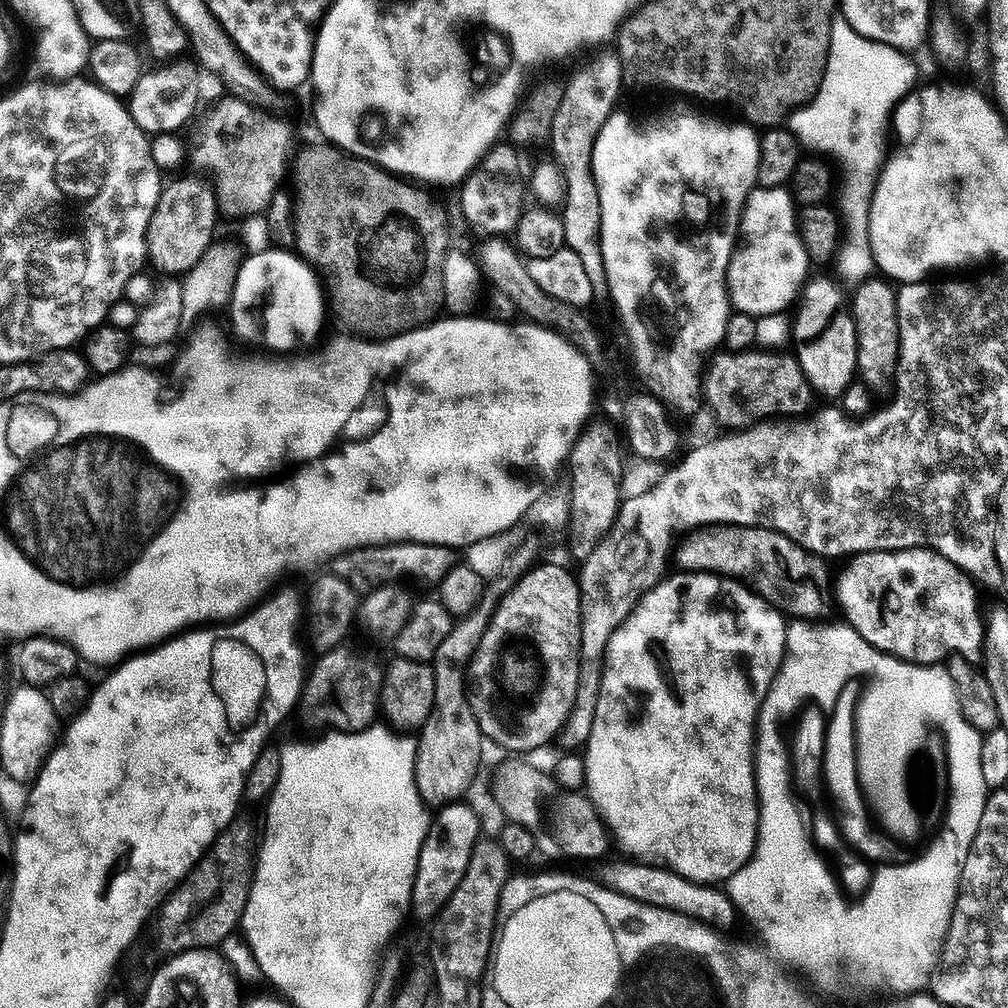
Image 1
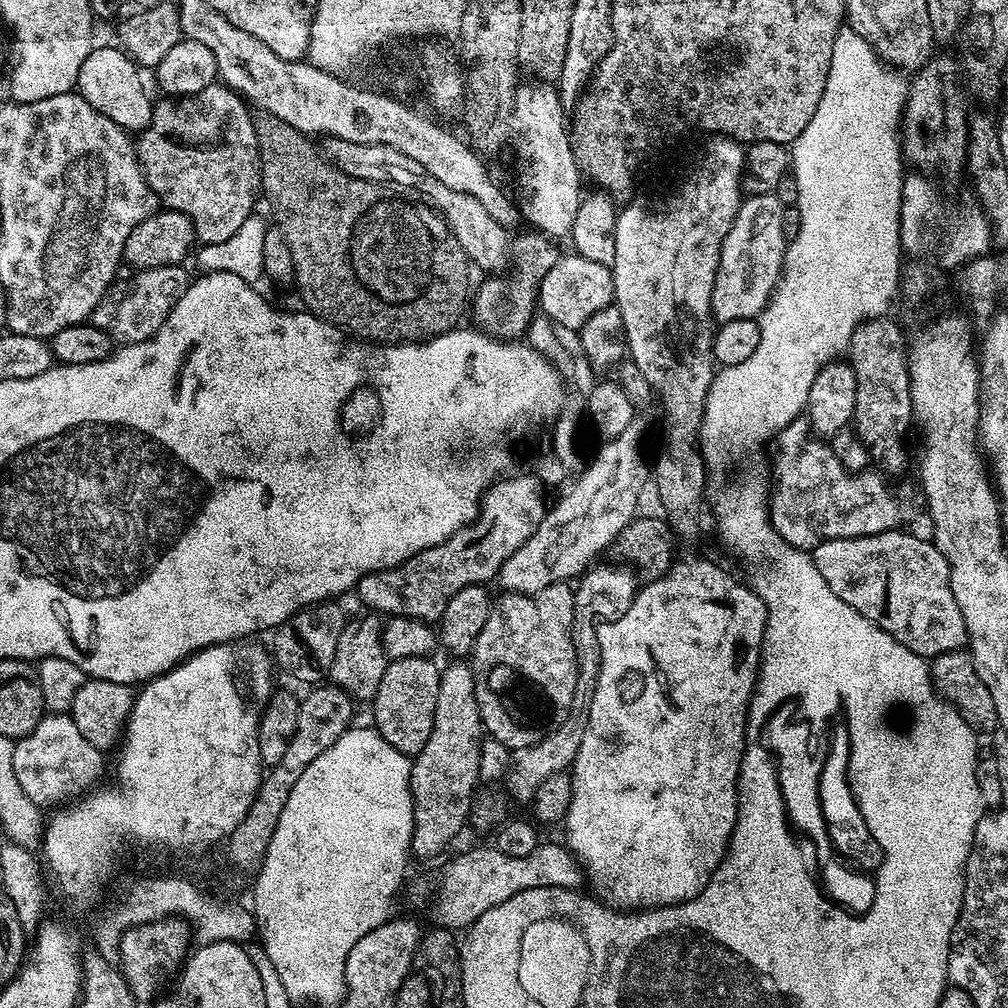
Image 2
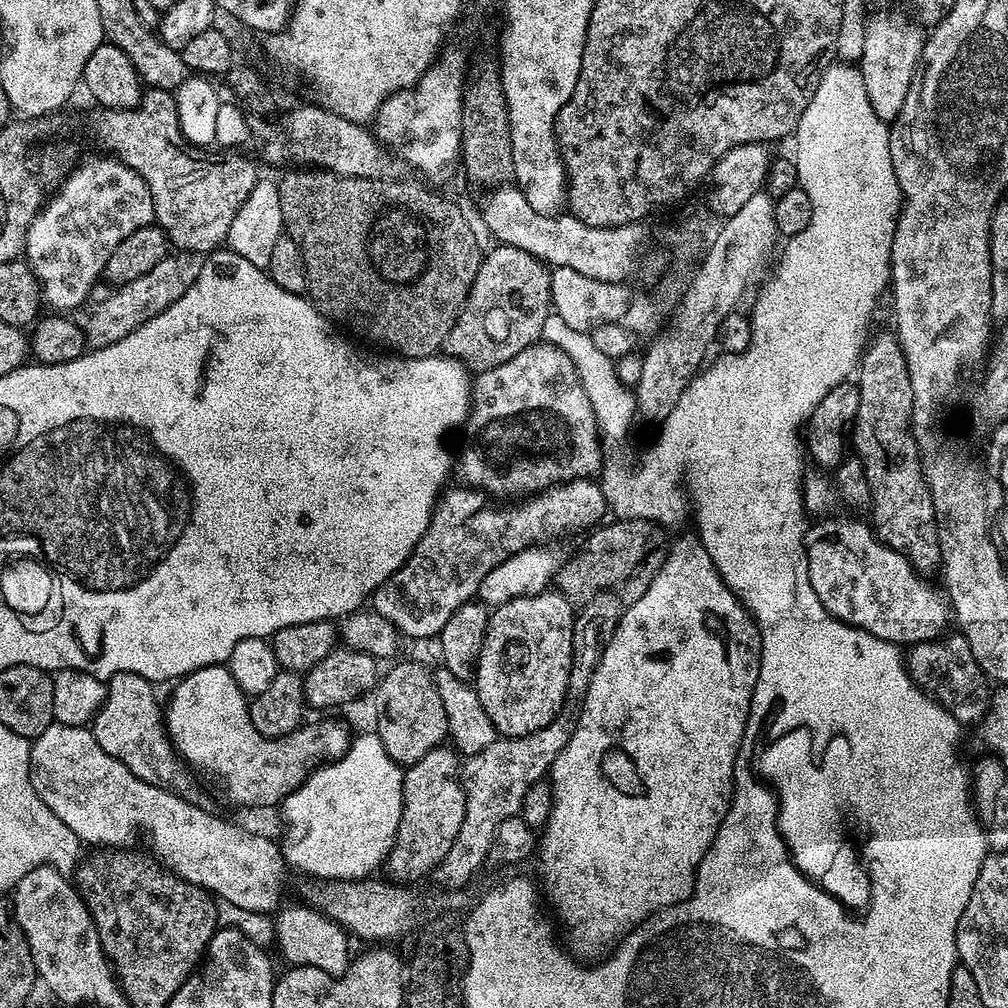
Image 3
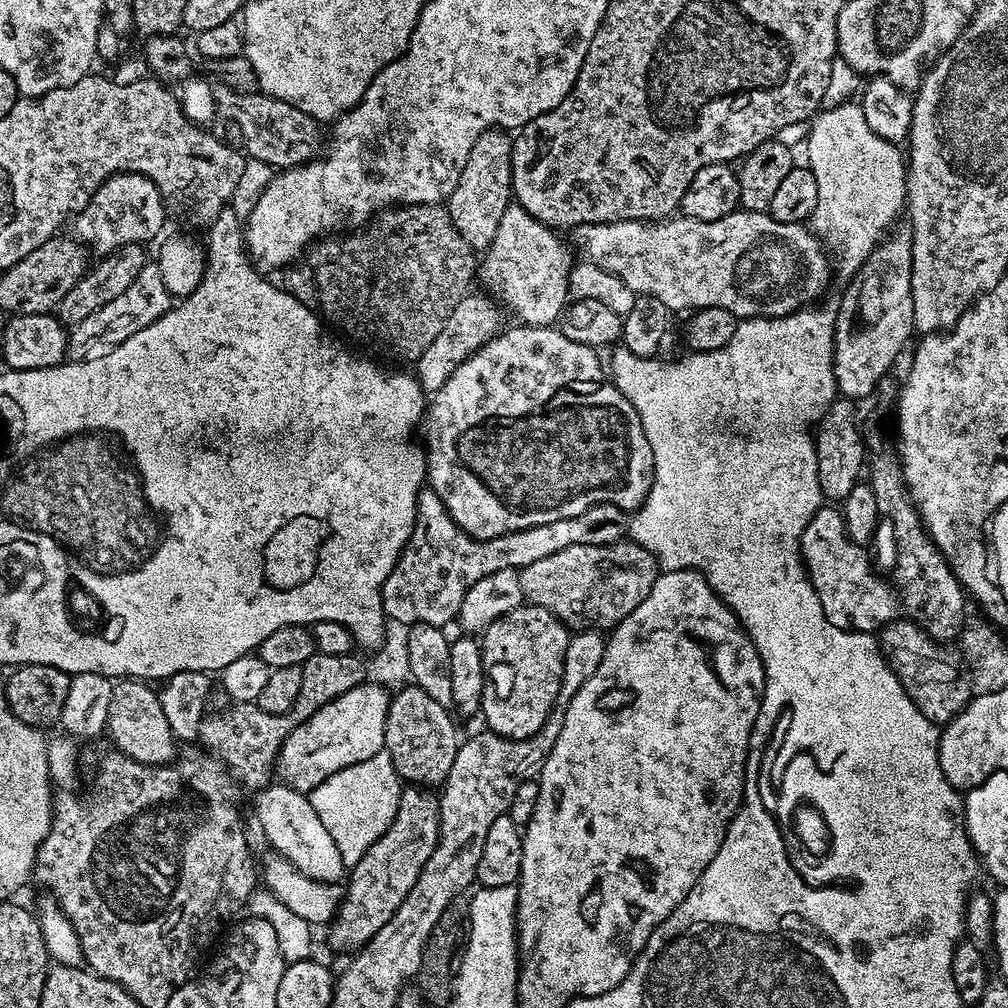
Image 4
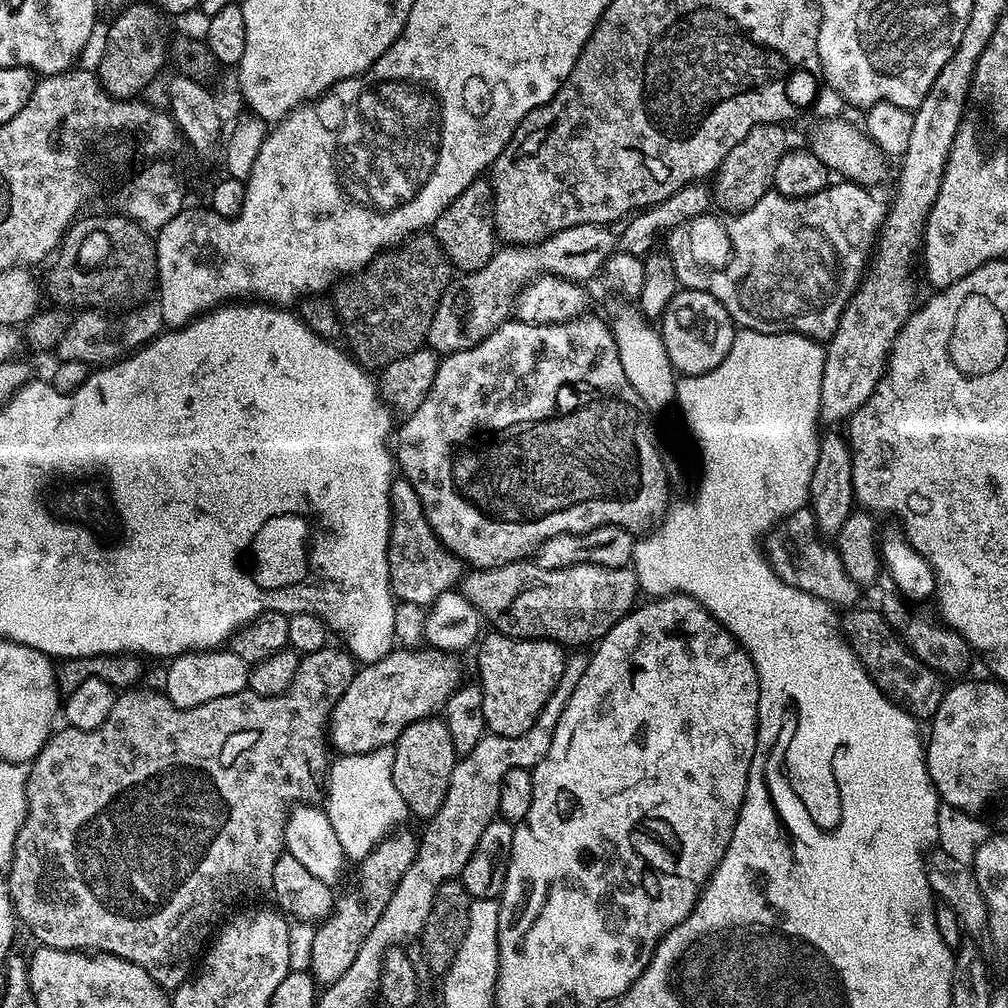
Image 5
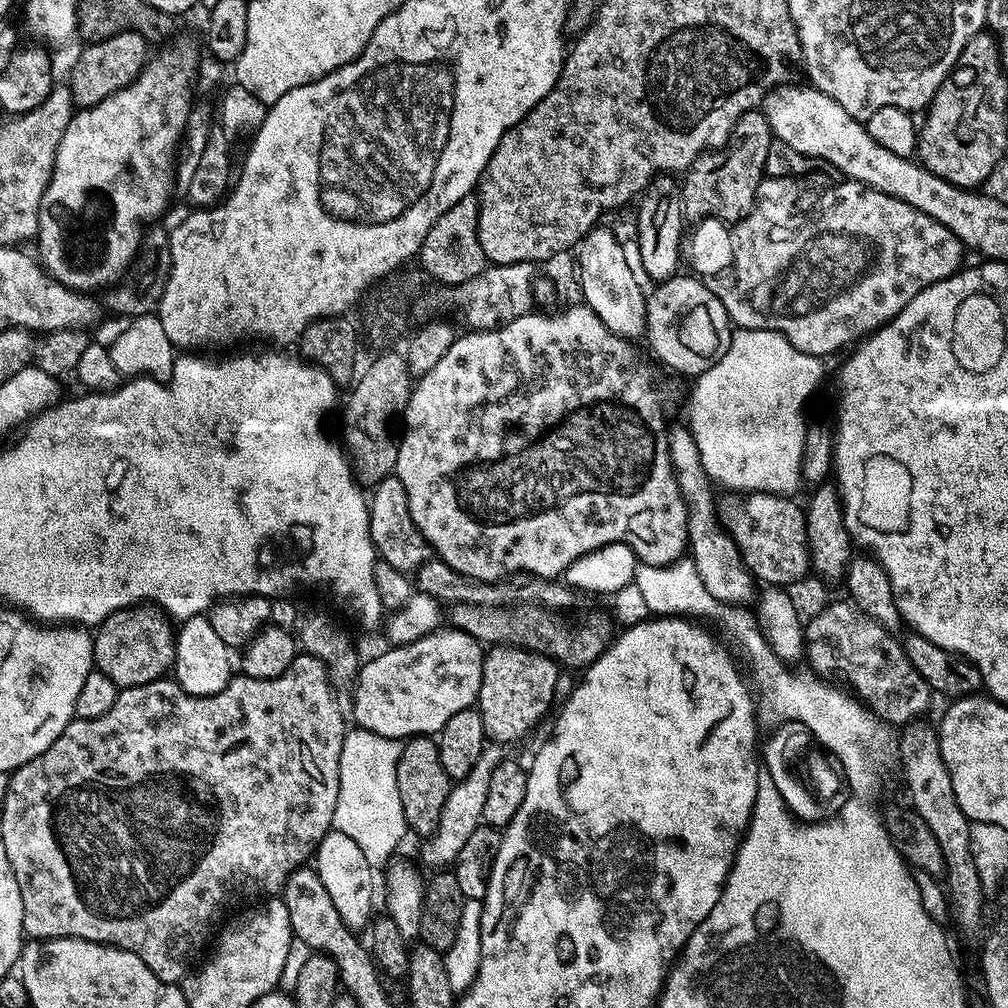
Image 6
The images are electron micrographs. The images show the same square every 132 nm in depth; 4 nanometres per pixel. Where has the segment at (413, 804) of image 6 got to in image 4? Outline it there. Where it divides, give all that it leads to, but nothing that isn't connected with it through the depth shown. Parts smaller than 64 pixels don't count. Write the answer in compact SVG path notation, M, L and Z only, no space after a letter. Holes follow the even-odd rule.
M417 686L401 687L389 699L384 751L390 754L401 781L428 790L443 785L450 774L450 766L454 766L454 754L462 743L461 737L456 737L456 724L451 715L453 713L449 709L434 702L425 690Z

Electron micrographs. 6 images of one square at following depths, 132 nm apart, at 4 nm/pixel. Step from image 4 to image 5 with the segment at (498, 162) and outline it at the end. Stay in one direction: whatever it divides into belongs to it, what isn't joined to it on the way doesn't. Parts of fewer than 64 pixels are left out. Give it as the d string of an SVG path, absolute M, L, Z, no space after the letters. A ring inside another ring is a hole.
M477 178L442 210L442 214L436 219L434 235L436 241L442 246L442 250L448 256L453 269L461 273L476 272L482 266L490 262L490 258L496 253L498 237L496 235L496 223L494 222L494 198L491 183L487 179Z

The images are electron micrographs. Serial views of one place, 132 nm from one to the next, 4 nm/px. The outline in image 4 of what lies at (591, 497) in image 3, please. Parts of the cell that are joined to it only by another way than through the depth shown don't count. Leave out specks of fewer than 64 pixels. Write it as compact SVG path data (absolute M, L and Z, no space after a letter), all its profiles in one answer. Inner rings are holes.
M425 486L416 499L416 521L410 538L384 583L385 617L409 626L426 623L443 629L457 619L466 590L470 590L474 582L482 582L482 578L498 570L525 568L541 558L550 558L550 554L558 554L558 550L566 550L566 546L613 544L625 539L628 521L624 509L613 504L599 504L574 518L562 518L562 522L546 522L546 526L534 526L489 540L475 540L450 518L434 490Z

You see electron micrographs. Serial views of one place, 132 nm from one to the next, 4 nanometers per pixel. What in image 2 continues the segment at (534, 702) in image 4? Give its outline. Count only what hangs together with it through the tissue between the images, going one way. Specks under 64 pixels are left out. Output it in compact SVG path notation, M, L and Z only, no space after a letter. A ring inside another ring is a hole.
M567 583L551 584L541 592L508 592L501 600L495 601L488 619L488 627L482 630L484 640L512 640L512 648L508 648L508 656L500 656L500 660L508 660L508 664L516 664L516 668L524 668L532 680L540 680L548 692L552 692L552 700L560 704L560 708L571 709L576 704L576 677L578 675L578 657L574 639L574 625L578 619L576 613L576 596L568 589Z

